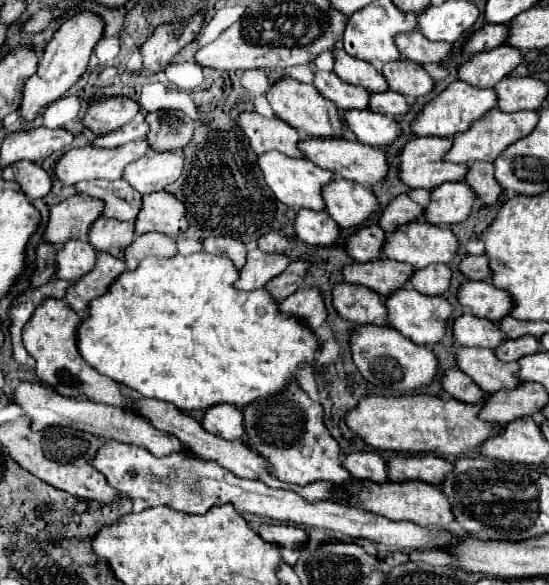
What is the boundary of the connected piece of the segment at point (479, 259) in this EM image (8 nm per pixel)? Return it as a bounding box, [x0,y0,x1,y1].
[459,255,489,281]

